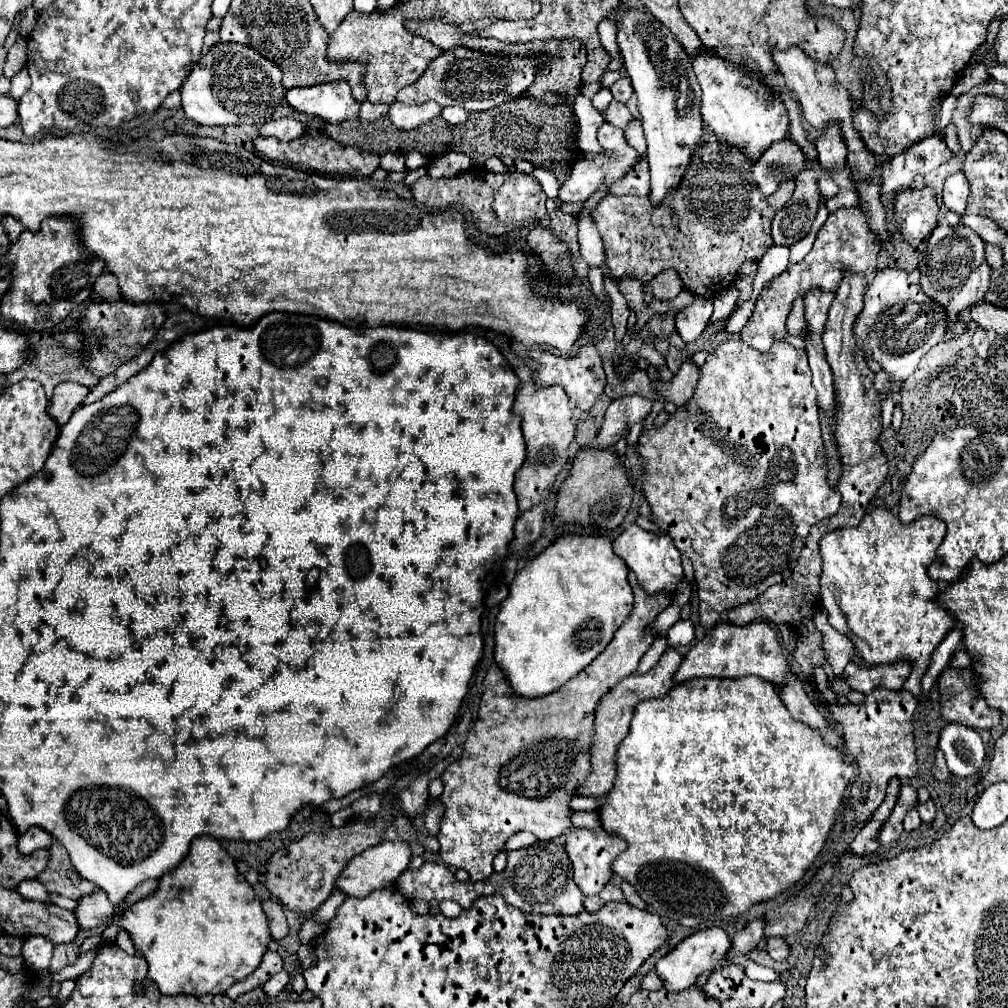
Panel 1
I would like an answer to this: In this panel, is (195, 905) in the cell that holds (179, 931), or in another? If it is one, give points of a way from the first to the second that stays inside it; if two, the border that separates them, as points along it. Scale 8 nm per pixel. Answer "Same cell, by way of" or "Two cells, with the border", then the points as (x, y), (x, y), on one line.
Same cell, by way of (184, 931)

